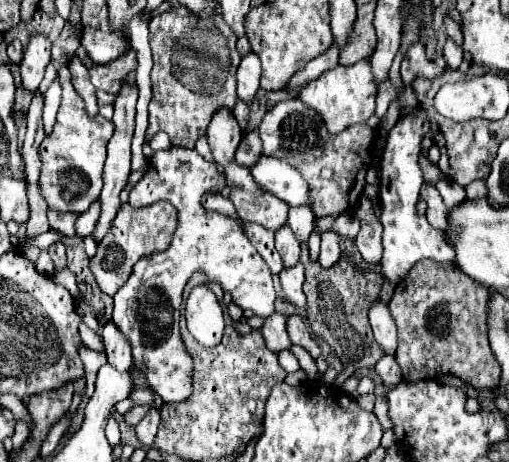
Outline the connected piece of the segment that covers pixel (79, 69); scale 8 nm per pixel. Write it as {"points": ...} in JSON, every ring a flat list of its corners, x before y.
{"points":[[74,54,70,60,68,60,68,70,72,74,72,84,76,88,76,92,82,96,82,100,86,102,86,110,90,116,96,116,98,114,98,104,96,104,96,88,92,86,90,82,90,76,88,76,88,70,86,66,80,62,80,58]]}

